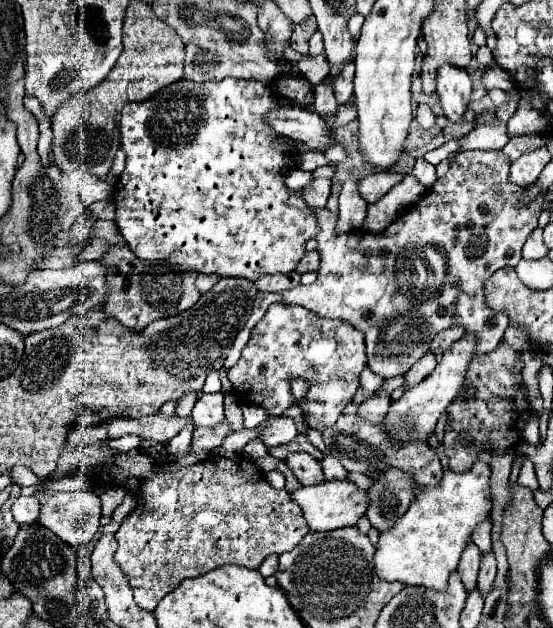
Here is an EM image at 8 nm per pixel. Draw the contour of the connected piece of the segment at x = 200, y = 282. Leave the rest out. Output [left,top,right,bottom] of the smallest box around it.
[196,273,218,293]

